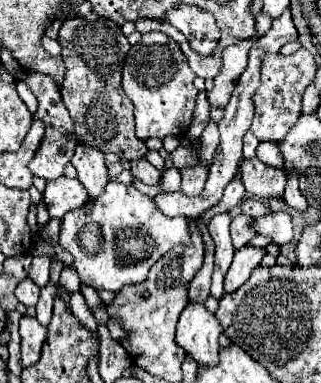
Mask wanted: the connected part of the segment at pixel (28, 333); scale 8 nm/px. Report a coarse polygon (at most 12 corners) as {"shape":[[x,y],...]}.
{"shape":[[21,317],[21,367],[35,365],[47,329]]}

